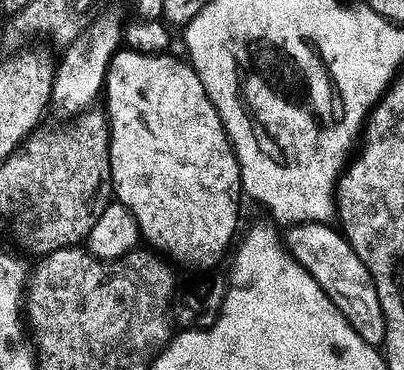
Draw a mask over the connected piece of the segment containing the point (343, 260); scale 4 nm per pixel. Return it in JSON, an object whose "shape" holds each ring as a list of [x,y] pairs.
{"shape":[[[305,222],[302,225],[292,226],[289,235],[287,233],[285,237],[286,248],[293,258],[319,283],[340,313],[348,319],[349,325],[359,332],[360,338],[368,345],[380,348],[386,337],[386,319],[383,315],[382,304],[379,301],[378,289],[373,283],[373,276],[367,271],[363,261],[355,254],[344,234],[338,230],[336,232],[333,227],[324,222]]]}

